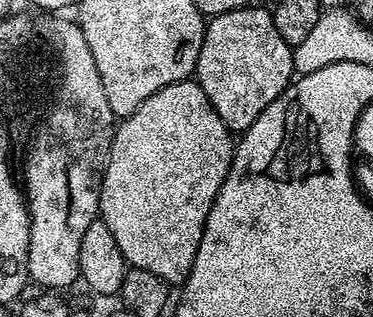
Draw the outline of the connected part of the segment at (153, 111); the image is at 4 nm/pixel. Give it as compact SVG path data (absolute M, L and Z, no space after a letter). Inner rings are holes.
M193 78L181 79L179 83L172 85L164 85L164 89L152 93L152 97L148 97L148 101L144 101L144 105L140 105L140 109L136 109L136 113L125 116L115 126L114 140L110 146L110 156L106 162L106 172L102 175L98 214L100 222L108 225L112 237L116 237L116 245L130 267L148 269L148 273L156 273L156 277L163 279L167 285L185 283L188 273L192 269L192 261L196 261L196 253L200 249L200 237L206 228L208 213L216 201L216 193L228 177L228 169L234 160L235 146L235 136L226 128L224 121L220 121L220 113L216 113L216 109L212 109L212 101L208 101L204 89L200 89L200 85Z

